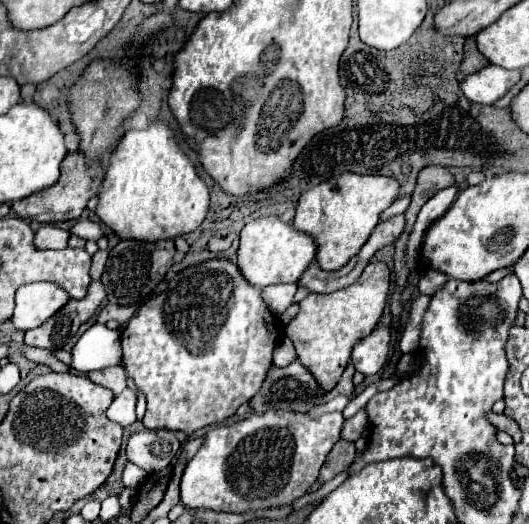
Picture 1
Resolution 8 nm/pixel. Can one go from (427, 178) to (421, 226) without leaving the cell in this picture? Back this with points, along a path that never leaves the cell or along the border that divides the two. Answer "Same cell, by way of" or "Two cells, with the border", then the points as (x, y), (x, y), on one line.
Two cells, with the border (414, 226), (422, 206), (442, 188), (447, 188), (455, 183)

